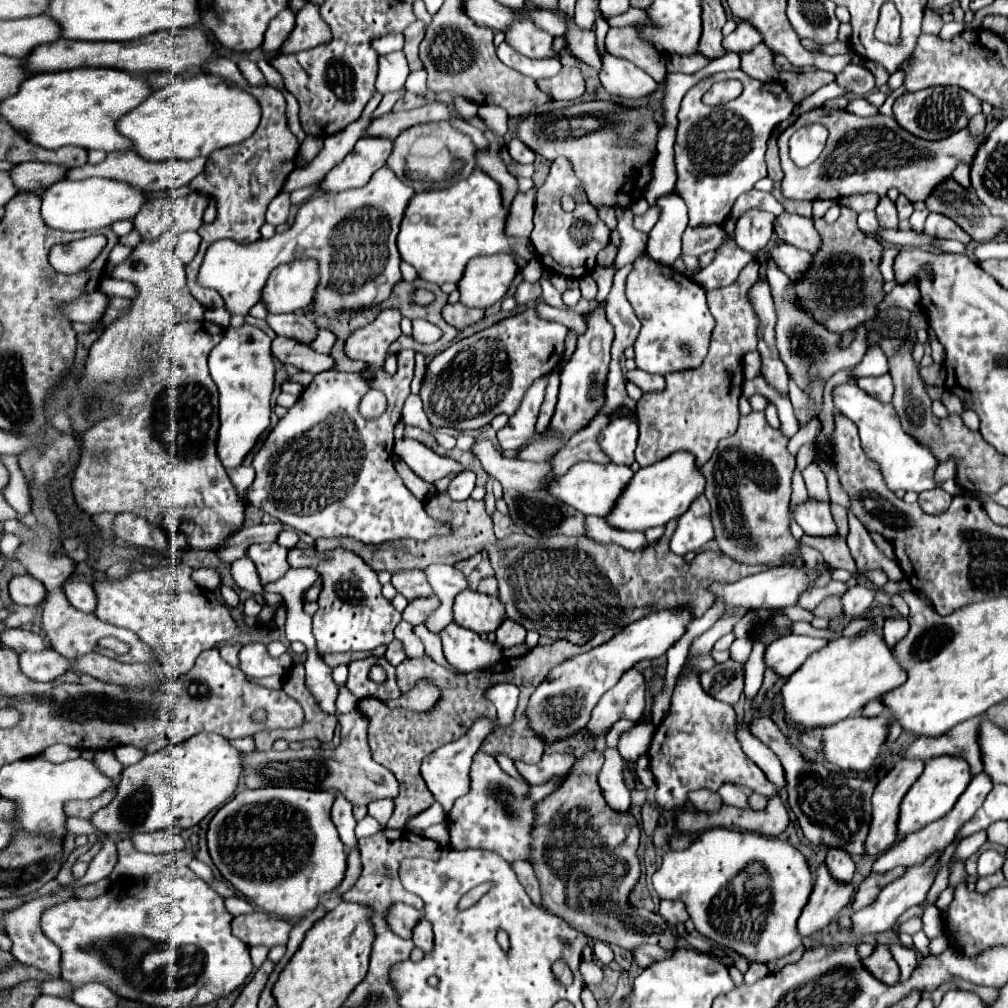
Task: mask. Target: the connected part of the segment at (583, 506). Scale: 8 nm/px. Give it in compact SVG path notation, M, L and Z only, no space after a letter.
M578 461L574 463L564 475L554 477L548 485L548 495L554 495L556 499L560 499L562 503L574 507L576 511L584 513L584 515L598 515L604 517L614 501L618 499L618 495L622 493L622 489L626 487L626 483L632 477L632 469L626 465L616 465L616 463L594 463L594 461Z

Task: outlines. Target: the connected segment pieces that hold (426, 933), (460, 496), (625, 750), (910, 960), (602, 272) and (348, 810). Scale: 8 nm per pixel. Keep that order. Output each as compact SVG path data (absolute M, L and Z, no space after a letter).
M424 917L418 921L418 927L414 927L414 935L412 935L412 941L416 947L420 947L424 953L428 953L432 949L432 941L434 941L434 935L432 935L432 927L430 927L430 921L426 921Z
M462 471L448 487L448 495L454 499L454 501L464 501L470 497L472 489L474 489L474 481L476 481L476 475L472 471Z
M638 723L636 727L632 727L630 731L626 731L622 737L620 737L620 743L618 743L618 751L624 759L628 759L630 763L634 763L638 759L638 755L646 753L648 751L648 745L652 741L652 735L654 735L654 725L652 723Z
M892 943L888 947L890 947L890 953L894 955L896 963L900 965L900 979L898 979L898 983L906 983L906 979L910 979L910 975L914 971L916 953L914 953L914 949L908 949L908 947L900 945L900 943Z
M596 267L596 269L592 271L592 277L594 277L596 285L598 285L598 293L596 293L596 301L598 301L598 303L604 303L608 291L610 291L610 287L612 287L612 277L614 277L614 273L616 273L616 271L614 271L612 267Z
M336 795L336 801L334 801L334 807L332 807L332 819L334 819L334 825L340 833L340 839L342 843L352 849L356 847L358 839L356 839L356 833L354 833L354 827L356 827L356 819L352 815L352 805L342 797L342 795Z

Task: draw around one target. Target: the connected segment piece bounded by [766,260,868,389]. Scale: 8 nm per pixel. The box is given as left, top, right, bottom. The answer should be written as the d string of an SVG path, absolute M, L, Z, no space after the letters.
M773 260L766 269L766 277L770 279L770 287L772 287L772 295L774 295L774 303L776 303L776 313L778 313L778 323L776 323L776 343L778 343L778 351L780 351L780 359L786 363L788 373L794 377L796 385L802 389L806 387L806 383L812 377L822 375L822 379L828 379L832 373L844 369L844 367L852 367L856 363L860 363L860 359L866 353L866 329L860 327L856 331L856 339L852 341L850 347L846 349L838 349L836 341L838 341L838 333L830 333L828 329L824 329L822 325L818 325L808 313L804 313L802 309L796 307L796 295L792 291L792 285L788 283L790 279L780 271Z

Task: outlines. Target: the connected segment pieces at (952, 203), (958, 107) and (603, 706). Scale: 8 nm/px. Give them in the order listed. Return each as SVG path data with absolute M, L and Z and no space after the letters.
M952 177L940 183L924 203L928 211L948 215L956 221L976 243L986 243L1006 233L1006 219L992 215L990 209L976 199L972 189L962 187Z
M928 87L916 93L904 93L894 101L894 119L900 127L906 127L912 135L920 139L946 139L960 129L966 129L968 121L982 111L982 103L960 87Z
M632 667L610 691L602 695L600 703L594 707L588 733L598 739L620 719L640 719L646 707L644 691L644 675Z

